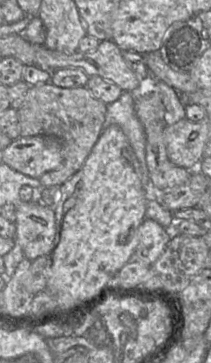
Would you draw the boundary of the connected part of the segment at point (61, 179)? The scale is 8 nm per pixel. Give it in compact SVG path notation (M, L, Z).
M48 82L31 86L17 112L22 137L47 135L59 138L64 144L64 160L61 166L39 178L43 188L51 188L60 186L81 169L105 128L107 104L95 98L86 87L62 88Z

